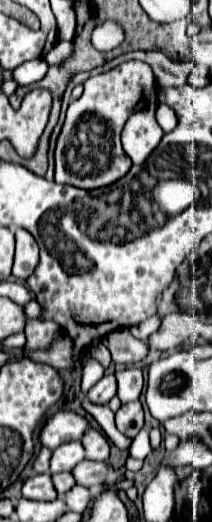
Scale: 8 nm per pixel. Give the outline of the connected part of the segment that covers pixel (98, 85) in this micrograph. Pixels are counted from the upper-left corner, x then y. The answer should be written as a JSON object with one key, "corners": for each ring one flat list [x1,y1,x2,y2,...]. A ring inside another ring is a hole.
{"corners":[[128,60,116,68,96,74,84,82,84,94,70,102,66,122,56,144,56,182,70,184,82,190,104,188,126,176,132,162,124,154,120,144,120,132,130,114,138,106,146,108,156,92,156,80,152,68,146,62],[98,162,106,162,100,166]]}

